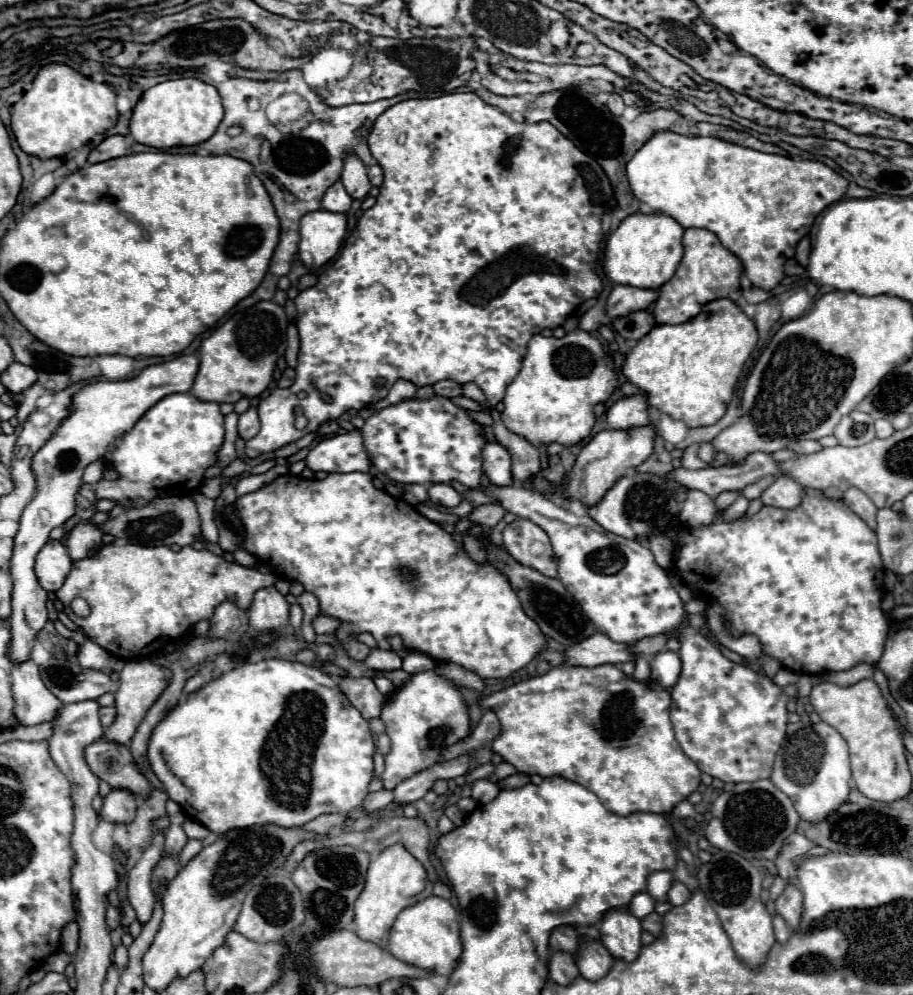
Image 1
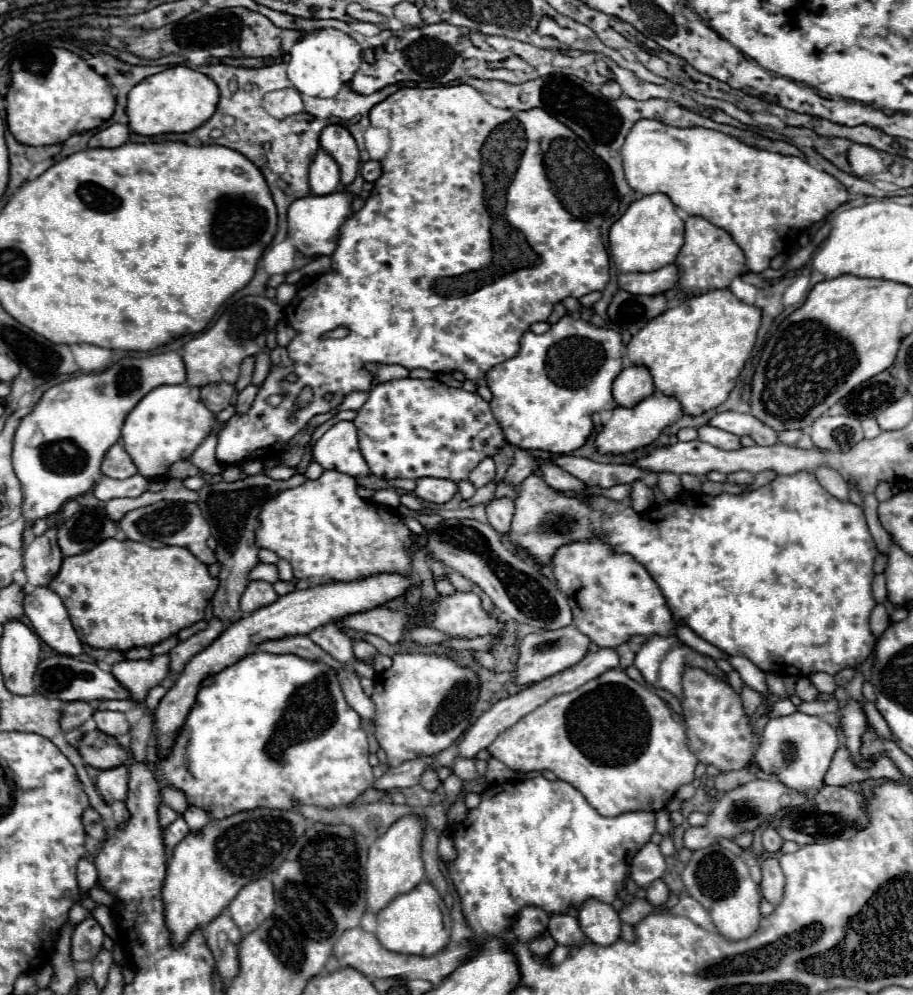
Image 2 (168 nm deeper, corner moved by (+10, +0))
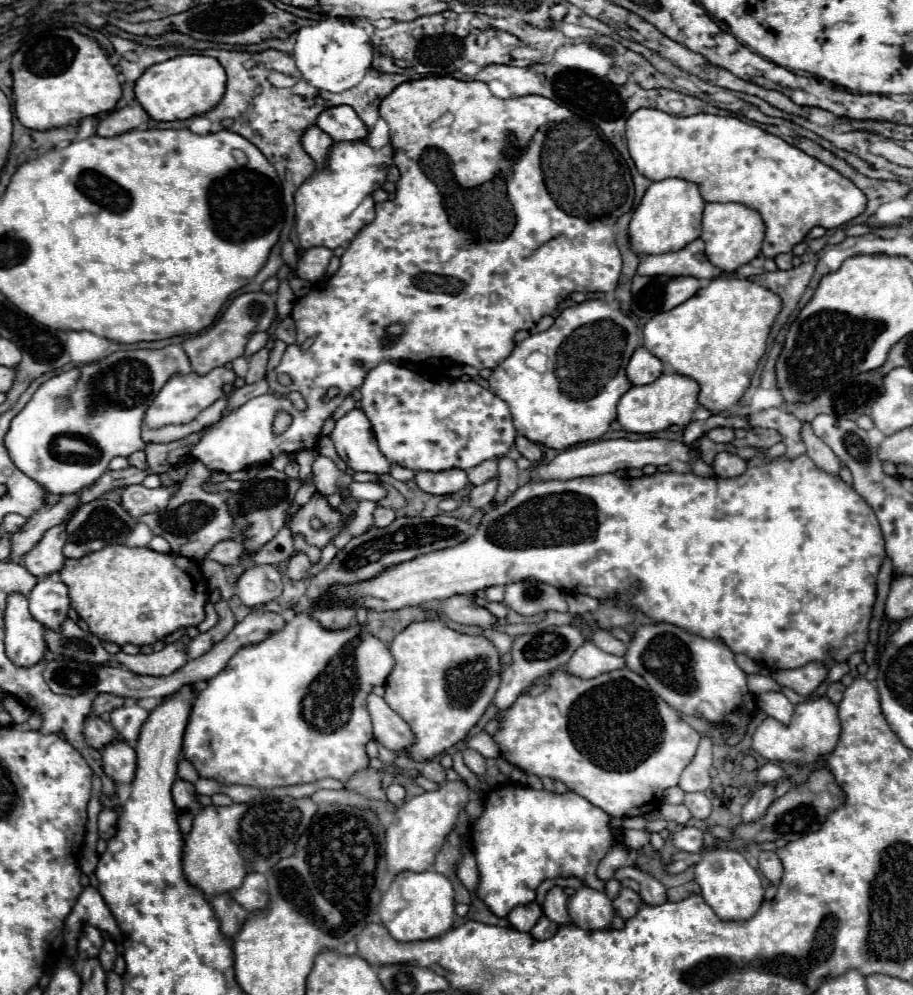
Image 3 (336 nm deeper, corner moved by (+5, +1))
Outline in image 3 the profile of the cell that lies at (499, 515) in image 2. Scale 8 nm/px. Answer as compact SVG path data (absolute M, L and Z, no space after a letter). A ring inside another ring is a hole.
M508 456L498 460L498 480L500 484L498 484L496 498L492 500L492 506L504 504L518 490L518 468L516 462L510 460Z

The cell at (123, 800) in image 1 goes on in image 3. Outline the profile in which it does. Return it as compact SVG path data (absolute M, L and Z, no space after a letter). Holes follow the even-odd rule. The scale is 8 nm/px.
M112 742L102 750L102 768L116 784L130 784L136 770L136 752L126 742Z

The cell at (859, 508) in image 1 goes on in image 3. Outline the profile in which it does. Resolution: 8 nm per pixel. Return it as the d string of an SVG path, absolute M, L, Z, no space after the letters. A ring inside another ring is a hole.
M804 424L804 428L802 428L802 438L804 438L804 444L806 444L806 454L808 454L808 458L820 468L820 470L824 470L824 472L828 472L828 474L832 474L832 476L838 476L838 472L840 472L840 462L838 462L838 458L834 456L834 452L812 432L812 428L810 428L810 424Z

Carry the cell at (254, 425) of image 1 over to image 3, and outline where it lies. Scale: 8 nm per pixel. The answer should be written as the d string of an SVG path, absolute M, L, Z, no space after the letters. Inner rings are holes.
M262 348L250 358L250 370L246 374L246 384L256 384L266 376L266 364L268 364L268 350Z

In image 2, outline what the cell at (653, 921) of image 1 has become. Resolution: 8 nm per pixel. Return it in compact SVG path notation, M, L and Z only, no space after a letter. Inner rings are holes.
M633 897L631 903L627 903L621 911L619 911L619 917L623 923L629 923L629 925L635 925L639 923L647 913L651 913L653 907L647 903L647 899L643 897Z

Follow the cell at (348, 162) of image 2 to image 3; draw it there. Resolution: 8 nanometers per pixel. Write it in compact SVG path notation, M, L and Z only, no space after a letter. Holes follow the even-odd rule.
M336 106L318 116L316 122L334 142L360 142L368 136L366 126L350 106Z

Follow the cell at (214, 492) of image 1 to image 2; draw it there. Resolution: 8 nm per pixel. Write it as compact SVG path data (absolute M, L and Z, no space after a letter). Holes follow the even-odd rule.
M253 475L253 477L239 479L235 483L219 481L215 485L205 485L203 489L199 489L197 503L201 505L205 517L209 519L213 535L219 535L219 545L215 549L215 555L221 565L221 571L219 571L219 587L213 595L213 613L215 617L223 619L225 623L233 623L241 619L239 599L249 583L249 571L259 563L257 559L259 547L255 545L255 531L259 527L257 519L261 513L261 505L257 503L265 503L271 497L275 497L277 493L281 493L283 489L297 487L303 481L305 481L305 475L295 475L287 481L277 481L267 475ZM223 535L229 535L229 537L223 537Z

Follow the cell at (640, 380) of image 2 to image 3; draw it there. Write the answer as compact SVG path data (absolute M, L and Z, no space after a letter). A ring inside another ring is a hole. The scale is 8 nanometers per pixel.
M638 348L626 366L626 376L634 386L652 384L658 376L662 376L662 372L664 364L656 356L652 356L646 348Z

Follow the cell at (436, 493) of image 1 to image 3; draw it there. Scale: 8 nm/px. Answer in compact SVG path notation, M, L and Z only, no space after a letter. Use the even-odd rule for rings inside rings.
M446 470L446 472L416 472L416 484L420 490L436 496L452 496L468 484L464 470Z

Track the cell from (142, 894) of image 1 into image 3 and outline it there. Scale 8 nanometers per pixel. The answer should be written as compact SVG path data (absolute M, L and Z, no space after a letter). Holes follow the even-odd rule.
M176 780L172 786L172 798L178 810L188 810L188 812L198 812L200 804L196 802L196 794L194 794L194 784L184 782L184 780Z

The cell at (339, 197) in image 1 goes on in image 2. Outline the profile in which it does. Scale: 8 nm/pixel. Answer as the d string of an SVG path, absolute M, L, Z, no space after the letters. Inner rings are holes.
M319 147L311 165L309 165L309 183L311 183L311 193L315 195L327 195L337 191L339 181L339 165L337 161L323 149Z

